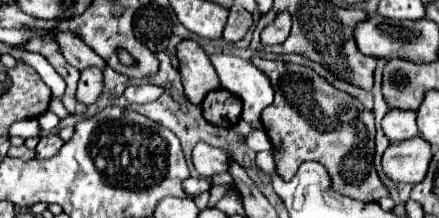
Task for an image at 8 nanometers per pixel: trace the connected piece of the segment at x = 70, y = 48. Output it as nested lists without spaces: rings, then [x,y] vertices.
[[[59,33],[57,41],[61,45],[63,57],[67,59],[67,63],[79,71],[87,69],[87,67],[99,67],[105,69],[105,61],[91,49],[87,47],[79,37],[75,37],[73,33]]]

